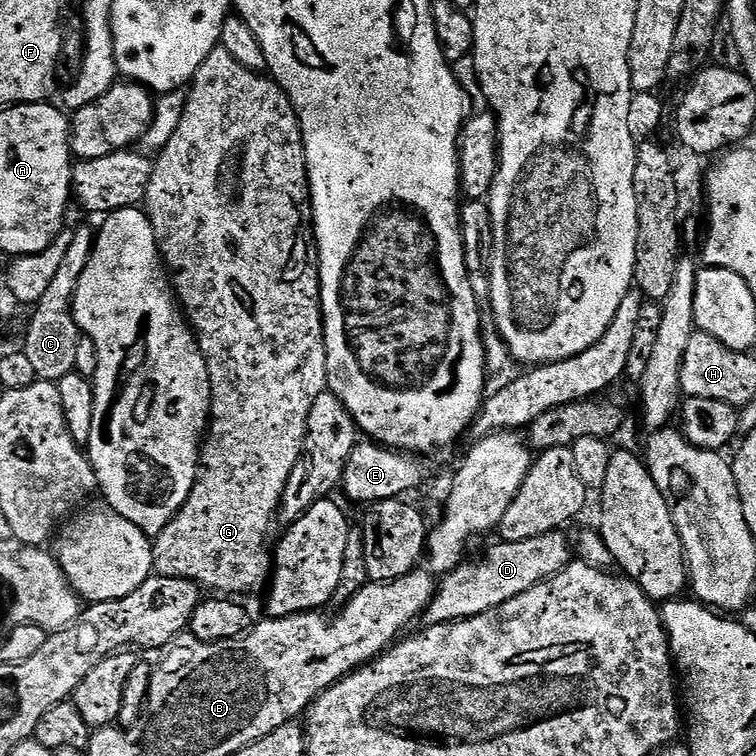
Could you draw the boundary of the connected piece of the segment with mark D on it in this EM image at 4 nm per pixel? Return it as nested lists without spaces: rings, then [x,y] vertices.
[[[557,530],[547,532],[541,536],[535,536],[534,538],[526,538],[522,542],[510,542],[509,540],[496,542],[496,545],[481,560],[476,560],[473,564],[471,562],[461,564],[460,567],[447,573],[439,581],[436,595],[433,596],[428,607],[422,613],[422,620],[425,620],[423,623],[428,626],[433,624],[451,624],[453,620],[465,620],[471,616],[477,616],[483,612],[490,611],[492,608],[502,606],[502,602],[506,602],[510,598],[530,590],[536,584],[550,579],[551,576],[556,576],[570,563],[574,556],[573,545],[570,543],[570,540],[563,536],[564,534],[563,531]]]

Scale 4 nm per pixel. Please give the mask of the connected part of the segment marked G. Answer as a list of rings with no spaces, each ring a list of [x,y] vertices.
[[[216,47],[208,57],[202,62],[202,66],[198,66],[195,76],[190,81],[190,87],[187,89],[188,101],[184,104],[184,113],[180,116],[180,121],[176,124],[176,129],[172,132],[172,137],[164,144],[164,149],[160,152],[160,157],[155,157],[152,172],[148,176],[148,189],[144,194],[143,211],[146,213],[150,226],[154,230],[154,238],[156,239],[156,248],[160,251],[160,259],[167,271],[170,273],[170,284],[174,289],[175,299],[178,301],[179,307],[182,309],[183,315],[186,317],[187,323],[193,332],[196,333],[196,343],[200,345],[200,353],[204,355],[204,361],[208,367],[208,383],[210,385],[210,419],[206,429],[206,435],[203,437],[200,445],[200,458],[196,470],[196,481],[190,490],[188,497],[175,516],[168,521],[166,527],[157,534],[151,541],[152,550],[152,566],[159,575],[173,576],[174,578],[182,578],[183,580],[192,580],[195,584],[203,586],[205,589],[213,588],[216,594],[236,594],[232,592],[248,592],[251,588],[256,588],[263,582],[264,578],[270,572],[270,556],[264,553],[264,535],[268,532],[268,527],[272,524],[272,515],[276,512],[276,507],[280,504],[280,495],[286,492],[288,488],[288,478],[293,475],[294,469],[299,461],[300,453],[306,444],[306,433],[308,431],[308,415],[314,406],[314,398],[318,398],[320,393],[325,391],[326,379],[328,371],[326,370],[326,356],[324,354],[324,322],[320,311],[320,269],[318,267],[317,257],[314,255],[314,233],[312,230],[312,198],[308,186],[308,163],[306,162],[306,154],[304,153],[304,139],[300,133],[300,123],[296,117],[294,106],[290,102],[288,95],[280,89],[280,85],[272,79],[271,75],[261,74],[250,70],[246,66],[242,66],[242,62],[238,62],[238,58],[234,58],[234,54],[230,54],[225,48]]]

